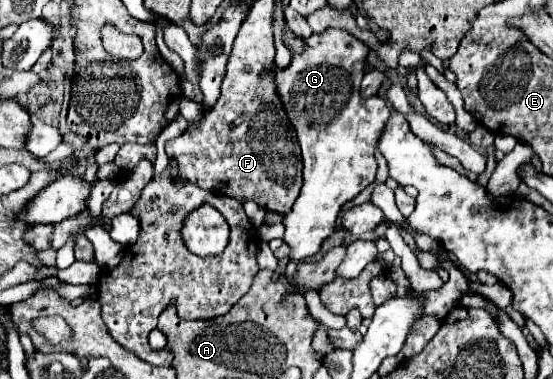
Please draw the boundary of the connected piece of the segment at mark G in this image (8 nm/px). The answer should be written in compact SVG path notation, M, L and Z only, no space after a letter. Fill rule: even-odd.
M333 27L301 41L305 41L305 51L291 57L289 67L281 69L273 63L271 69L267 67L261 73L267 75L273 71L277 97L281 97L283 109L295 127L305 171L301 193L291 213L283 217L283 241L289 243L291 255L279 261L273 279L283 275L289 261L303 261L315 255L323 239L333 235L335 219L343 203L351 201L375 179L375 145L385 127L385 119L391 115L385 99L373 95L363 101L359 93L369 53L363 41L345 29Z

